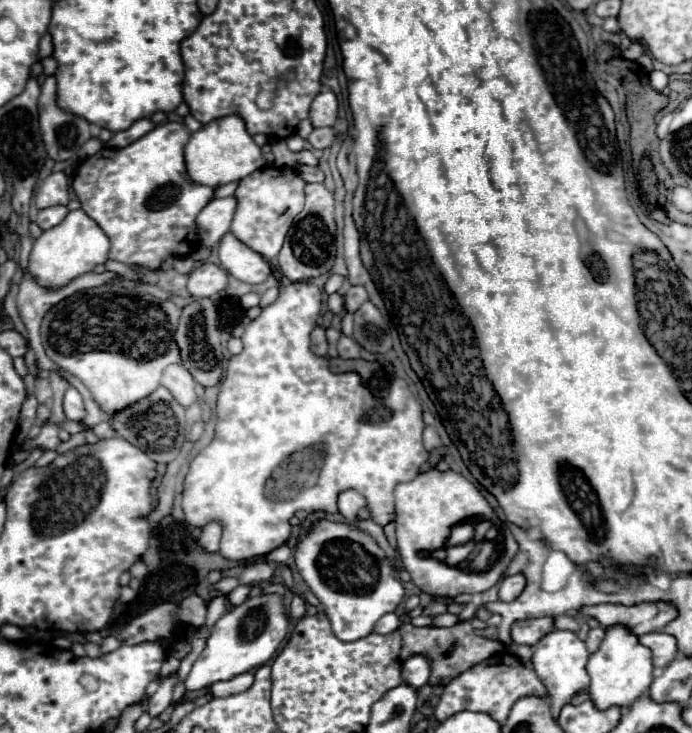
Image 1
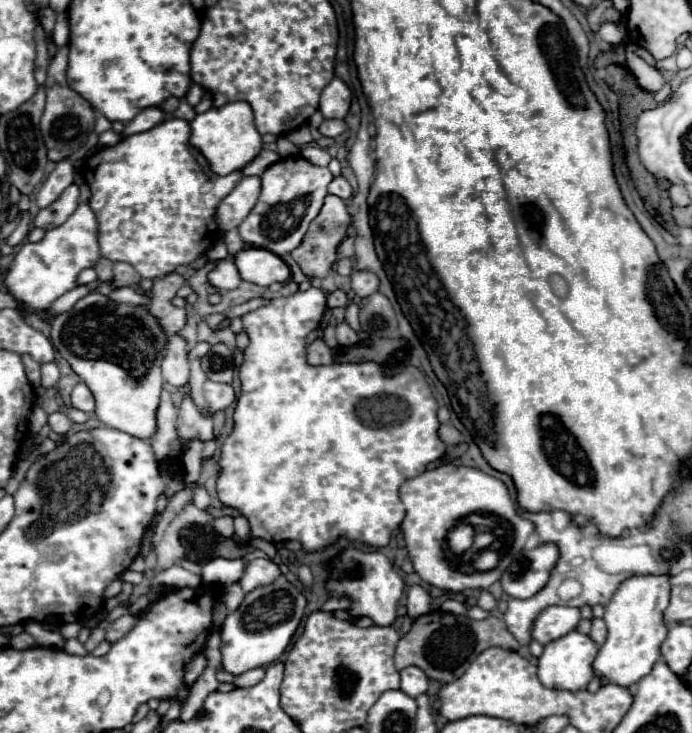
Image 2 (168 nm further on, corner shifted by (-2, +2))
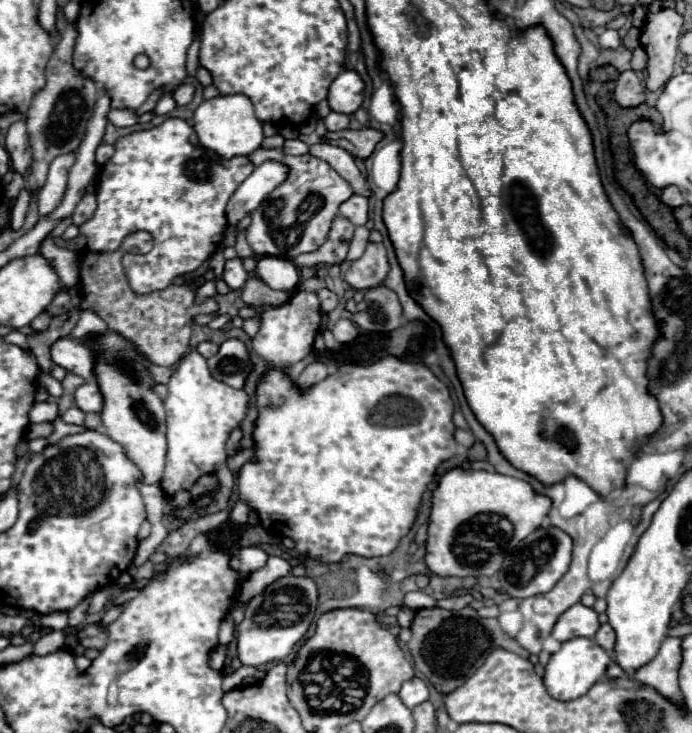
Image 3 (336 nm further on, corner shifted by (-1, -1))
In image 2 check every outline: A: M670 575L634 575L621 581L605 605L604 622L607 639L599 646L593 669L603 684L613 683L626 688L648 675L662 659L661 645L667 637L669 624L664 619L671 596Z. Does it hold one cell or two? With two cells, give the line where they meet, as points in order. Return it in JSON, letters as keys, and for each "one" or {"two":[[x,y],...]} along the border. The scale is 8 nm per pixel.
{"A":"one"}

